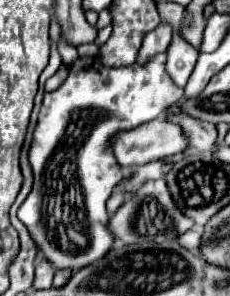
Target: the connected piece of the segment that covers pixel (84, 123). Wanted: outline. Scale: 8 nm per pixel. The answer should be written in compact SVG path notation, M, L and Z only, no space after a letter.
M166 52L152 56L146 64L134 62L132 66L122 68L108 68L98 56L76 58L70 64L68 78L62 86L44 94L38 124L28 148L34 184L28 198L18 208L18 220L26 224L30 236L34 236L34 244L38 244L38 250L56 270L68 268L76 272L78 268L86 268L86 264L94 264L94 260L100 260L112 248L114 234L108 230L110 216L106 212L106 200L124 176L122 166L116 162L112 152L112 138L122 130L132 130L160 118L164 110L182 96L184 90L178 88L166 72Z

